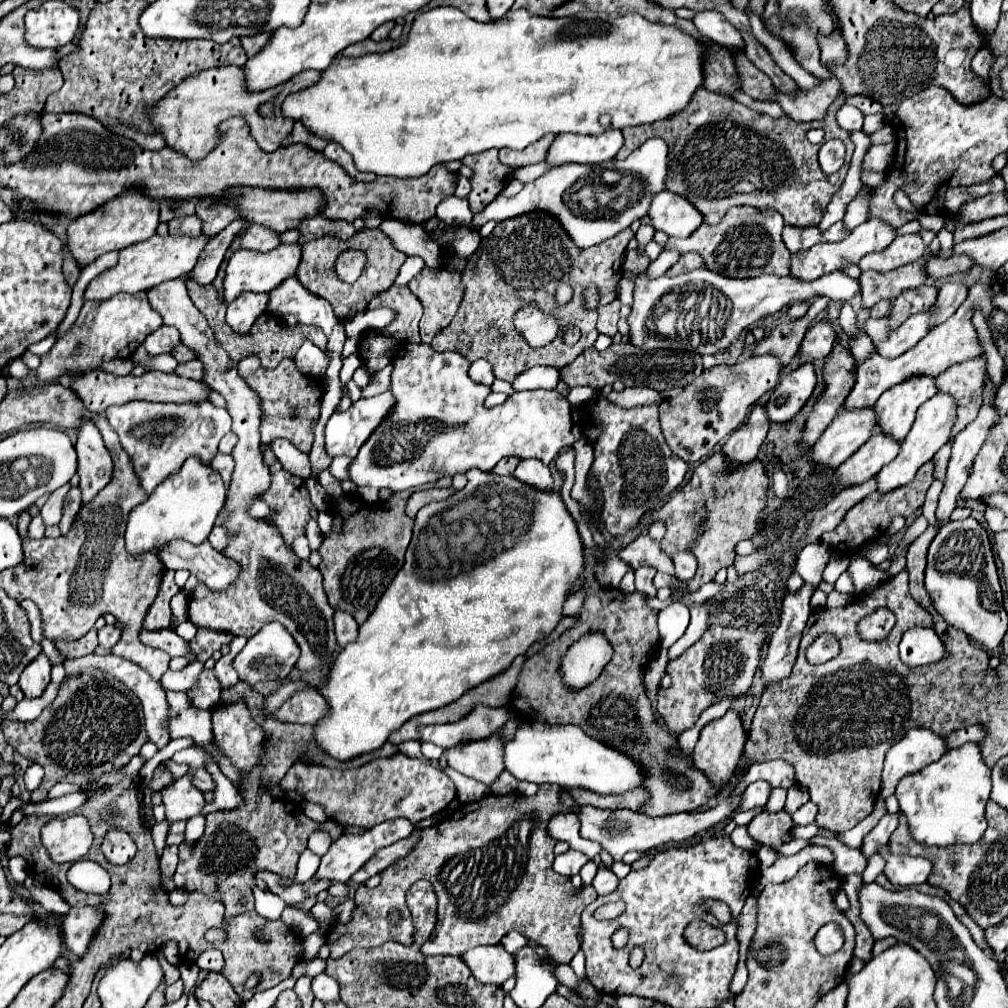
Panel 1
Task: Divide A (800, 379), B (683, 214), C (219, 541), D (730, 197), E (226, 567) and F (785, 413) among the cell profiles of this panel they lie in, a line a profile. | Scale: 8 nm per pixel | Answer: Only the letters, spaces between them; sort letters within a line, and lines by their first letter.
A F
B
C
D
E

